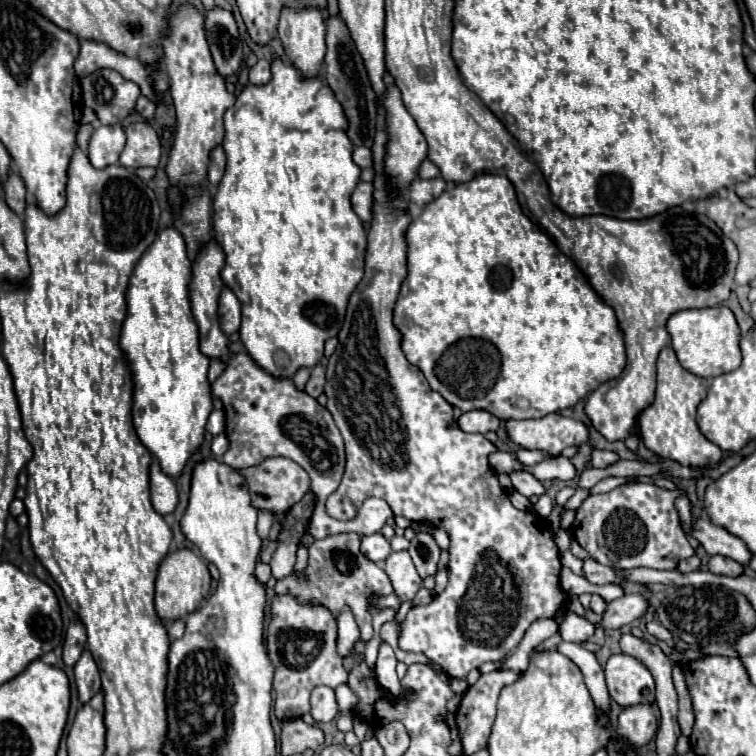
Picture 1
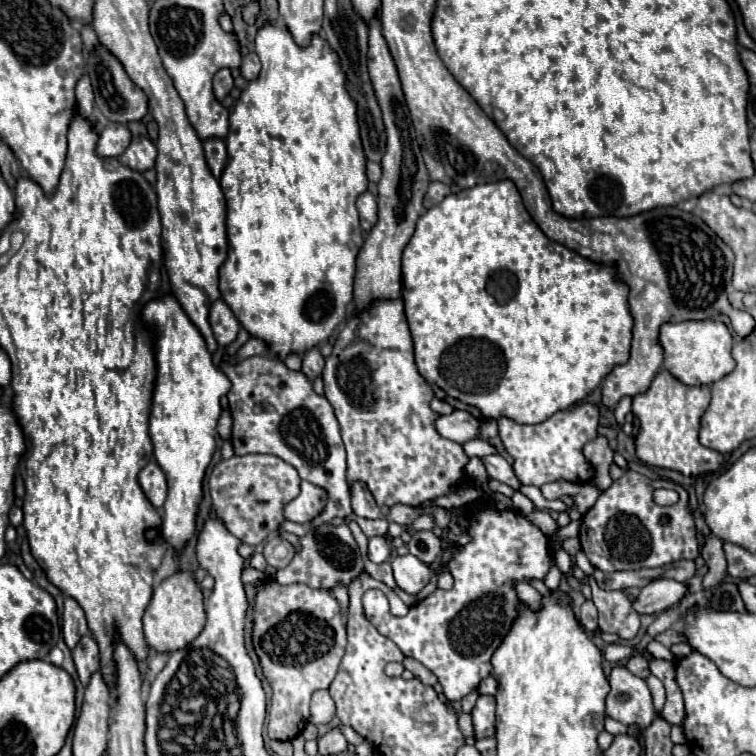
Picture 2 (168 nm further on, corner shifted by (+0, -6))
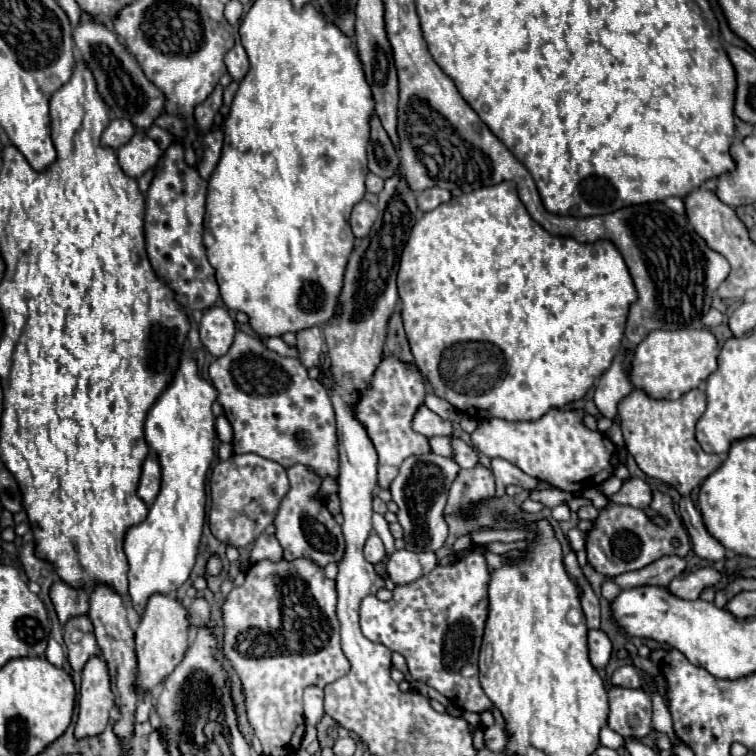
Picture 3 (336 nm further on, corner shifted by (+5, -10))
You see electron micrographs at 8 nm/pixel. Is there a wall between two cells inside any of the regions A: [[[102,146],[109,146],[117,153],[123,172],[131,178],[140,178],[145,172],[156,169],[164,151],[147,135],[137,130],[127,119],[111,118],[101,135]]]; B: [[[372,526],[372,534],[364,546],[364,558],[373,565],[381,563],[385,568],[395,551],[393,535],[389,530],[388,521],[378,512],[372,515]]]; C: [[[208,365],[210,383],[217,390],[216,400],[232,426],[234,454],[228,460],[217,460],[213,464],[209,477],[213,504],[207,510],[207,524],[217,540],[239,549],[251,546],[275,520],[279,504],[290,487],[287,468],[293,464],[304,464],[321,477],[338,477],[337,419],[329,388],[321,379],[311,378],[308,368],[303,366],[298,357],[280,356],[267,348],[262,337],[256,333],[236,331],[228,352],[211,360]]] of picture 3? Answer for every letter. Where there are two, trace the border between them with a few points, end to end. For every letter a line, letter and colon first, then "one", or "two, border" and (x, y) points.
A: two, border (137, 130), (126, 143), (115, 150)
B: two, border (373, 530), (384, 547), (385, 553), (380, 562)
C: two, border (234, 453), (256, 453), (277, 461), (286, 468)

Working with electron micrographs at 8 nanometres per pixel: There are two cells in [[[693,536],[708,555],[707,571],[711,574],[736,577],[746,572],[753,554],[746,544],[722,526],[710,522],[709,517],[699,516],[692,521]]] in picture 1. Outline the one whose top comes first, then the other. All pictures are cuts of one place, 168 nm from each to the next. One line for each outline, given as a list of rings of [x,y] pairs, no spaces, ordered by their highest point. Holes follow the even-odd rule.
[[[704,515],[697,519],[694,518],[691,528],[691,536],[702,544],[708,555],[732,558],[739,565],[748,569],[753,554],[741,538],[730,534],[722,526],[714,525],[713,522],[710,522],[709,517]]]
[[[712,555],[709,558],[710,561],[705,569],[711,574],[736,577],[747,570],[745,566],[739,565],[738,562],[729,557]]]

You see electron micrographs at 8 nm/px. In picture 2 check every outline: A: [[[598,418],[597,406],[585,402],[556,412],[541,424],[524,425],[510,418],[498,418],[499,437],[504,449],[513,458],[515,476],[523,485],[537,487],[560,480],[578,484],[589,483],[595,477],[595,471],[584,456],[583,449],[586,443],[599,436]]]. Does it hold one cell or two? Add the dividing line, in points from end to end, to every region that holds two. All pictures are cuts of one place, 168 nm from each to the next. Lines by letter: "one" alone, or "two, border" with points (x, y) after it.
A: one

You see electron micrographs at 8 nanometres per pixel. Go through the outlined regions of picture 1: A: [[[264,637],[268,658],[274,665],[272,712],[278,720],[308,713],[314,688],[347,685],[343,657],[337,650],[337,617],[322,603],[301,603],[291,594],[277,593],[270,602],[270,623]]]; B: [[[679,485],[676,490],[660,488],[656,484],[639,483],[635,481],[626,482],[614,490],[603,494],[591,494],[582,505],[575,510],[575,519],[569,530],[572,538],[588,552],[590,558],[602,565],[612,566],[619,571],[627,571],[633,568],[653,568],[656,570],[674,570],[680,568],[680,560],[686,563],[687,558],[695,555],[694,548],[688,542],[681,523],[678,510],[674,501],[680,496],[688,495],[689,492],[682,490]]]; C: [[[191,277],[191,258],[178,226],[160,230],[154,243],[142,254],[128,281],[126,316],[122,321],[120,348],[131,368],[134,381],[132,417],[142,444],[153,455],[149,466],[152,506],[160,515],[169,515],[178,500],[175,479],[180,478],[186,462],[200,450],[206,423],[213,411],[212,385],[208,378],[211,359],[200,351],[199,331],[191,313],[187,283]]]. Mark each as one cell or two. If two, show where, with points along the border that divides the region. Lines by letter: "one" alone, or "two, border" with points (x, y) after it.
A: one
B: one
C: two, border (154, 457), (162, 471), (174, 479)

